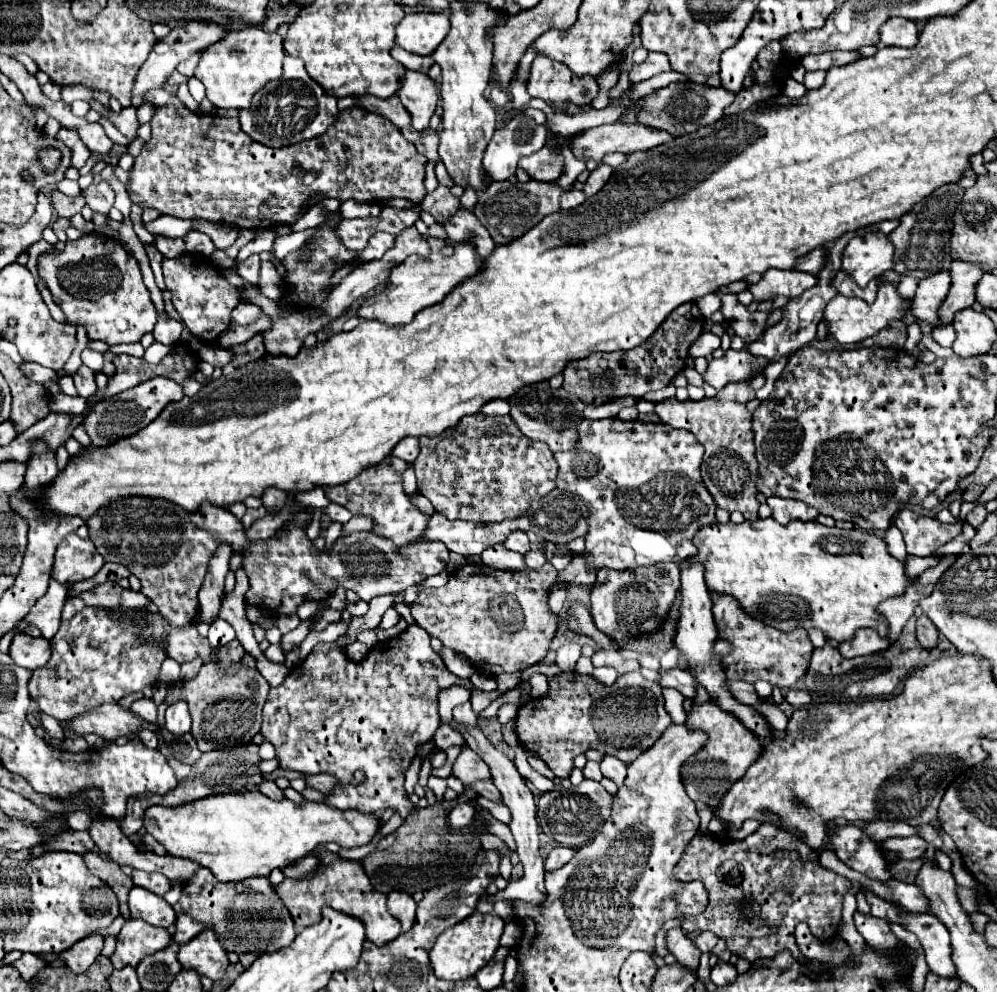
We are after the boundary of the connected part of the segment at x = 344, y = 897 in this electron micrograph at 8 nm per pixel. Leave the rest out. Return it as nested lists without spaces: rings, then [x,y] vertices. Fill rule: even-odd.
[[[325,845],[319,846],[317,854],[321,856],[323,864],[311,880],[307,880],[307,878],[303,878],[303,880],[285,878],[283,880],[285,884],[281,882],[275,886],[279,898],[289,908],[295,925],[307,928],[309,924],[317,924],[317,920],[321,920],[323,906],[329,904],[333,910],[345,912],[345,914],[361,920],[365,924],[365,930],[367,930],[365,936],[369,942],[381,946],[381,944],[387,944],[389,940],[395,940],[401,934],[401,924],[399,924],[399,920],[395,920],[389,914],[385,894],[377,892],[369,884],[369,878],[365,876],[365,870],[361,868],[361,864],[357,861],[341,859],[337,854],[327,852]]]

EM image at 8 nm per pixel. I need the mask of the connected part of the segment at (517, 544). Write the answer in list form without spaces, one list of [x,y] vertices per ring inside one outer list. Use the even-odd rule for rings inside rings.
[[[517,530],[517,532],[511,532],[511,534],[505,538],[503,546],[505,546],[507,550],[519,552],[519,554],[527,554],[527,552],[529,552],[529,538],[527,538],[525,532]]]

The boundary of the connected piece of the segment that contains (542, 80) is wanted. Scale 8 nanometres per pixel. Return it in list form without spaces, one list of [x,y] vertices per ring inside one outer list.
[[[537,56],[531,66],[527,92],[531,98],[551,102],[555,108],[565,112],[567,104],[579,108],[589,106],[589,102],[597,98],[599,86],[593,76],[575,78],[565,64],[549,60],[547,56]]]

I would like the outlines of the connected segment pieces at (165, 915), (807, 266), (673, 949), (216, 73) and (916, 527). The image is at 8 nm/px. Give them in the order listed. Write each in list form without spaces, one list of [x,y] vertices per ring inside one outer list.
[[[137,886],[131,888],[129,912],[131,912],[131,918],[141,918],[151,926],[169,928],[175,924],[173,908],[161,896],[155,896],[145,888],[137,888]]]
[[[817,248],[817,252],[809,252],[809,256],[803,256],[801,260],[797,260],[797,264],[793,266],[793,270],[817,274],[823,268],[823,264],[825,264],[825,250]]]
[[[669,930],[667,948],[675,956],[677,964],[685,964],[685,968],[689,968],[691,972],[699,968],[701,952],[693,946],[693,940],[683,930]]]
[[[245,26],[243,30],[229,32],[221,42],[209,46],[195,68],[195,78],[199,78],[207,90],[207,98],[215,108],[249,108],[251,98],[267,82],[281,78],[283,72],[283,40],[277,32],[267,34],[259,26]]]
[[[969,486],[965,494],[961,494],[959,500],[955,500],[949,506],[950,513],[957,520],[957,524],[947,526],[941,524],[929,516],[917,514],[913,510],[904,509],[896,514],[894,525],[903,534],[903,540],[907,544],[907,554],[911,556],[931,556],[931,552],[949,540],[953,540],[962,530],[963,522],[960,520],[961,502],[965,500],[977,500],[981,496],[981,486]]]

